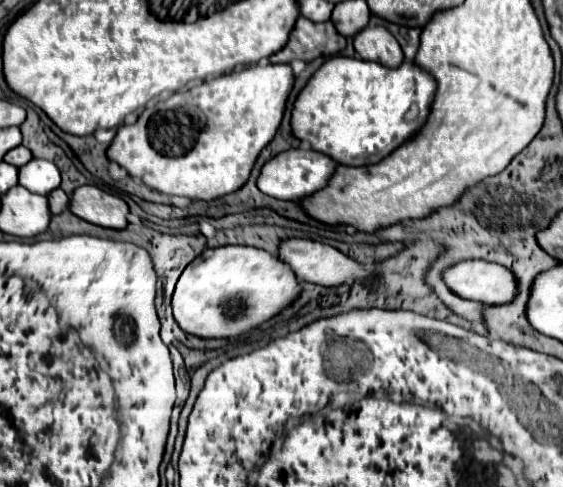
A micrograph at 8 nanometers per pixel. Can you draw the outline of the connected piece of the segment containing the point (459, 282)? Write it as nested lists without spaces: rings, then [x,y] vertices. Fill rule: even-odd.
[[[463,259],[441,273],[445,285],[463,299],[503,305],[515,297],[515,277],[497,263],[479,259]]]

